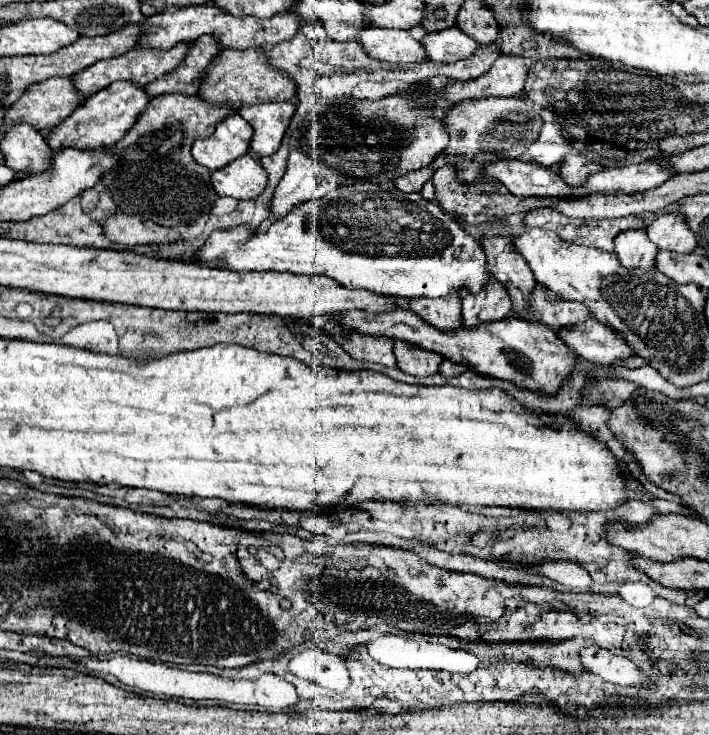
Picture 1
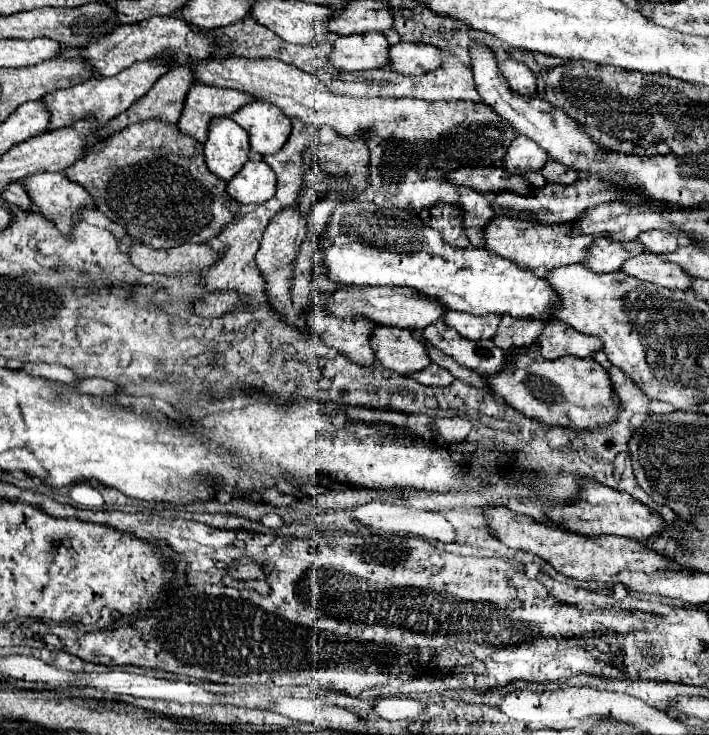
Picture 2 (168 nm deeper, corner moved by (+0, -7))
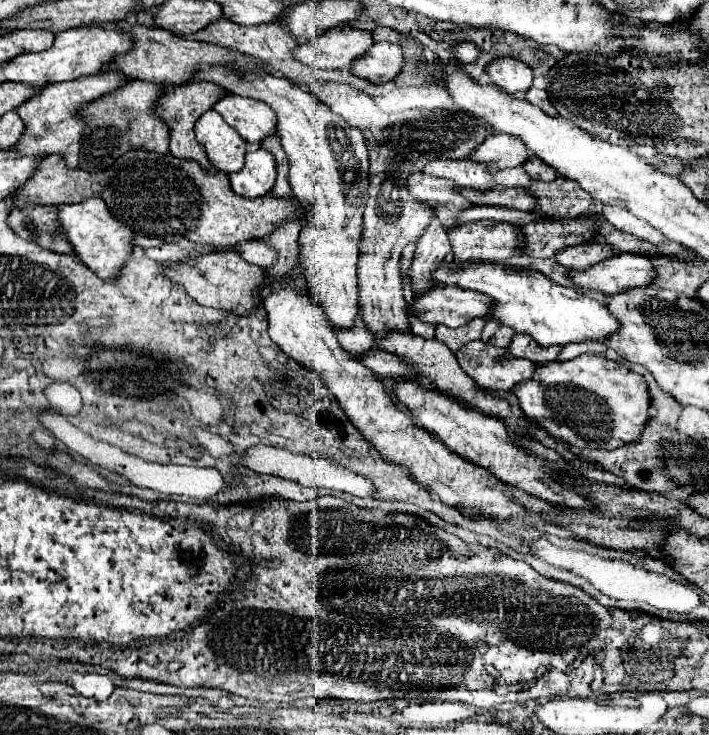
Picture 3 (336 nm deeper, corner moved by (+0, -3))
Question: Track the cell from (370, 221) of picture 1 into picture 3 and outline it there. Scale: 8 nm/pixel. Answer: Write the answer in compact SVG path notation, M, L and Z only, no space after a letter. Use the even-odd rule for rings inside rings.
M466 262L466 264L452 264L452 268L448 266L440 266L436 272L434 272L434 280L440 282L440 284L448 284L448 286L460 286L460 288L470 288L470 290L478 290L490 298L494 298L496 306L494 306L494 316L514 328L516 332L520 334L528 334L532 336L538 344L542 346L566 346L570 342L574 344L580 344L580 342L600 342L604 344L608 340L608 336L612 332L618 332L620 324L616 322L616 318L612 318L612 314L608 312L608 308L594 300L594 298L588 298L584 294L578 294L576 290L572 288L564 288L564 286L558 286L554 284L550 278L546 278L544 274L540 272L532 272L532 270L516 270L516 268L508 268L508 266L500 266L500 264L486 264L486 262Z

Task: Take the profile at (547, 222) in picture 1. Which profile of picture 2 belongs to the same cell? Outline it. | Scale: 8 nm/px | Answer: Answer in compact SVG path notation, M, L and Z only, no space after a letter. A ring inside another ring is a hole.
M502 212L486 228L486 250L520 264L520 268L532 270L552 270L562 264L584 262L588 258L588 248L600 236L572 236L572 224L544 224L522 218L508 218Z

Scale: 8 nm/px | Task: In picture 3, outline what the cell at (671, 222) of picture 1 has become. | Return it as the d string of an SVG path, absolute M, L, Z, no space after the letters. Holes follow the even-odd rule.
M604 204L604 206L602 206L602 216L604 216L612 226L616 226L618 230L622 230L622 232L626 232L626 234L634 234L634 236L638 236L638 238L642 238L642 240L648 240L648 242L654 244L654 246L658 246L658 244L664 242L664 236L662 236L656 228L652 228L648 222L644 222L644 220L632 216L632 212L628 212L626 208L616 208L616 206Z

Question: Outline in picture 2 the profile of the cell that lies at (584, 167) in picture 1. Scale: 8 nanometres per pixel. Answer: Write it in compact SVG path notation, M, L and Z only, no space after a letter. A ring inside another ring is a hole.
M550 160L540 172L546 178L546 182L558 182L560 184L560 182L570 182L572 180L572 168L562 166L556 160Z

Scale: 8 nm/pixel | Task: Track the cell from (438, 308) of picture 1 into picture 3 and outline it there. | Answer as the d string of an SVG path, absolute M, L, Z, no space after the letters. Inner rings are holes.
M482 340L472 342L470 346L456 352L458 362L466 374L470 374L482 388L492 392L508 392L516 384L534 376L538 364L510 356L506 348L496 348L484 344Z

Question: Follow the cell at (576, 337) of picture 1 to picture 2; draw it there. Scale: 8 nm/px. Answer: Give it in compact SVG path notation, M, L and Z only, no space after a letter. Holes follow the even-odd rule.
M552 320L542 336L538 338L540 352L544 358L558 358L558 356L578 356L578 358L592 358L596 352L602 350L600 338L596 336L584 336L582 332L576 332L576 328Z

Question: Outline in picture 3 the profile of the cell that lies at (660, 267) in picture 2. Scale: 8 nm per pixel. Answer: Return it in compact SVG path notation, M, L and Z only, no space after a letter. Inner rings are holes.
M616 254L588 270L568 270L568 278L584 288L600 294L616 294L638 286L648 286L656 276L652 262L642 254Z

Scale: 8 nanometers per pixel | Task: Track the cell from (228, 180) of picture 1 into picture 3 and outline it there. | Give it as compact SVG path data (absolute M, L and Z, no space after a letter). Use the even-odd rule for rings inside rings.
M264 148L248 152L244 168L238 172L232 172L228 178L230 178L232 190L240 196L246 196L246 198L266 196L274 188L274 180L276 180L274 156Z

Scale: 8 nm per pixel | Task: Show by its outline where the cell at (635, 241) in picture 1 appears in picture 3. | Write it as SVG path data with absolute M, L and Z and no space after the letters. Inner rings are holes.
M578 244L578 246L568 246L564 248L564 252L556 254L556 262L562 264L564 268L574 268L574 270L586 270L592 264L614 256L614 250L604 244Z

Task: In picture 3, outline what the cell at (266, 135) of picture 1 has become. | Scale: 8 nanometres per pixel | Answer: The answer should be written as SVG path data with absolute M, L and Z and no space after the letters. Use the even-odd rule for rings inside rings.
M226 94L214 110L236 130L246 142L262 142L276 132L276 116L272 108L260 104L254 98L242 98L238 94Z

